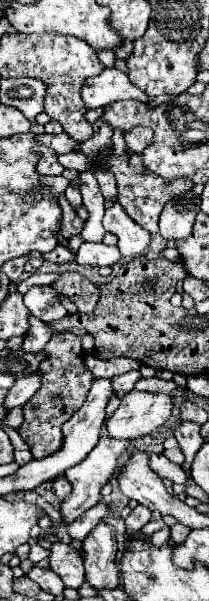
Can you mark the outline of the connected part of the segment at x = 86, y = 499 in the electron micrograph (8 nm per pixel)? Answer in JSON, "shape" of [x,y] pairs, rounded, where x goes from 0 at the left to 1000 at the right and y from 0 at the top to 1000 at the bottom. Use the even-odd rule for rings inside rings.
{"shape":[[[483,727],[474,737],[455,740],[455,747],[416,757],[416,764],[397,764],[397,770],[378,770],[378,774],[340,777],[340,784],[321,784],[311,794],[340,800],[349,820],[311,834],[292,834],[292,844],[282,844],[301,874],[349,870],[378,857],[397,857],[416,847],[435,847],[483,830],[483,824],[474,824],[483,810],[531,797],[560,770],[569,770],[569,760],[617,747],[617,740],[627,740],[627,734],[579,734],[579,730],[550,734],[531,727]]]}

